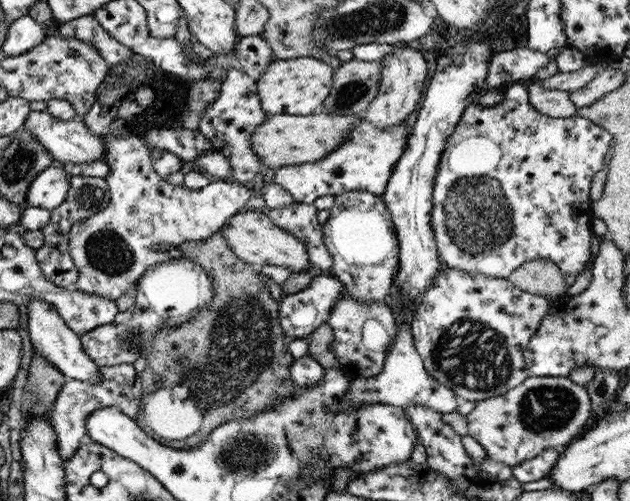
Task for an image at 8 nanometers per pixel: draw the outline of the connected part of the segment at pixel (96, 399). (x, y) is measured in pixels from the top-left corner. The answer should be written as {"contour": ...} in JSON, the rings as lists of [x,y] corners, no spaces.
{"contour":[[[123,363],[101,367],[100,374],[101,380],[97,384],[65,378],[61,388],[57,390],[57,396],[49,414],[49,424],[53,428],[55,442],[57,442],[57,454],[62,462],[69,460],[71,454],[75,454],[77,446],[81,444],[81,438],[85,438],[85,420],[93,410],[115,406],[130,419],[138,421],[140,419],[139,402],[143,400],[144,395],[140,377],[133,369],[133,365]]]}

